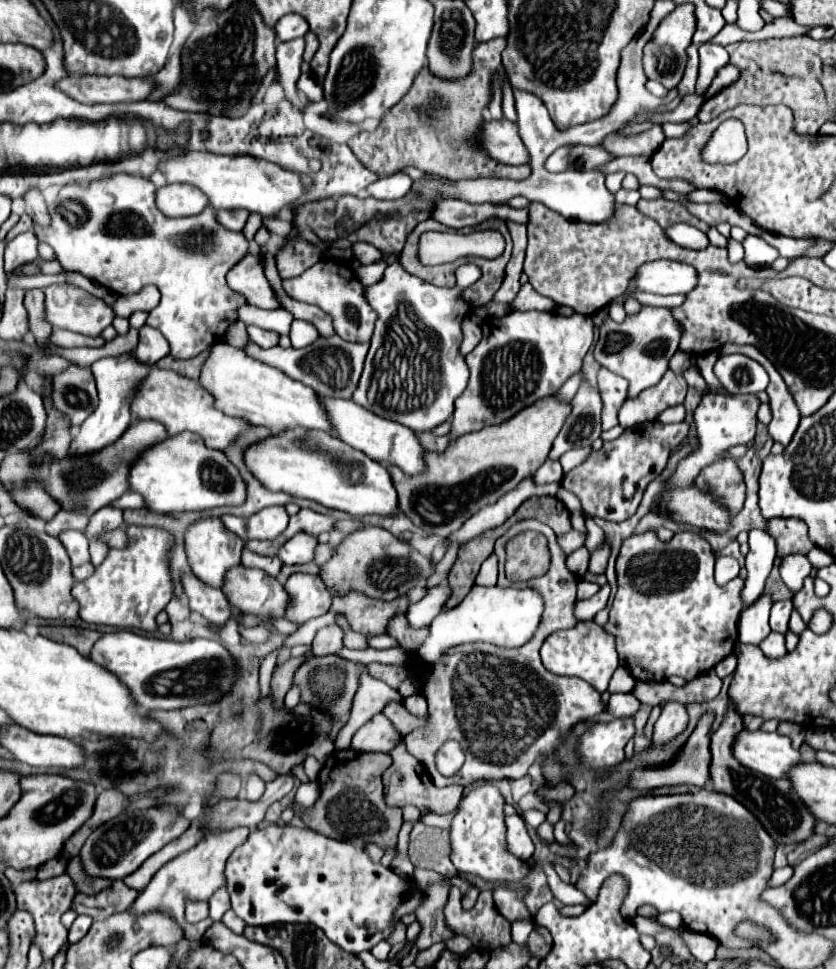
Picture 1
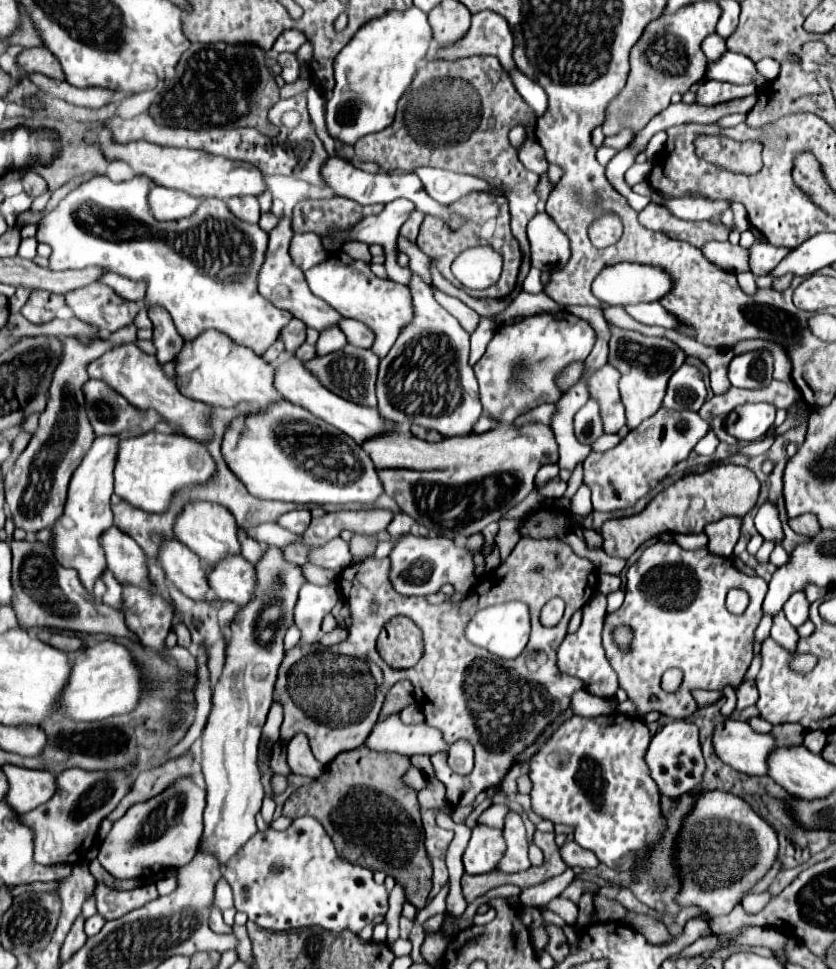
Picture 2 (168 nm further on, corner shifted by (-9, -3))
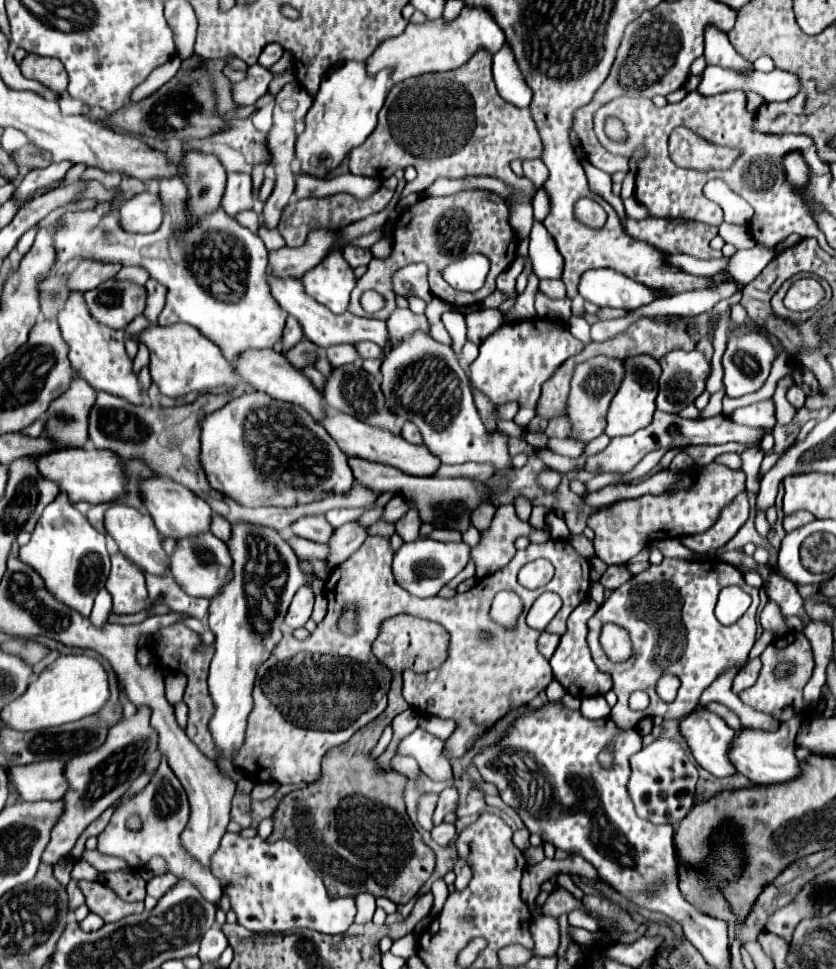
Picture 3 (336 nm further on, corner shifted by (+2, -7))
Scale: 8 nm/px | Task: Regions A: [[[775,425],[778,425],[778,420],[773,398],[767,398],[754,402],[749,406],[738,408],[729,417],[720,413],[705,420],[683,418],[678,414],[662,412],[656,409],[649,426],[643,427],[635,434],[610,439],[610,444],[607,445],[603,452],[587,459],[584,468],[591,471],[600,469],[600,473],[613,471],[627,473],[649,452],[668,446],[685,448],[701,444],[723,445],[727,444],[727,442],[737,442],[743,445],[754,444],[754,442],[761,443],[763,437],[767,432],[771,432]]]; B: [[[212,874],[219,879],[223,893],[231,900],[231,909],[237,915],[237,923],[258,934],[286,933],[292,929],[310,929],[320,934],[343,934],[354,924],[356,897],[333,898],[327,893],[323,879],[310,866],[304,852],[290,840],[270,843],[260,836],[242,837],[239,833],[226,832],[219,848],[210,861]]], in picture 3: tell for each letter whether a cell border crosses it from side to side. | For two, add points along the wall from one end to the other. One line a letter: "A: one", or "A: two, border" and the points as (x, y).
A: two, border (729, 417), (740, 424), (762, 427), (769, 431)
B: one

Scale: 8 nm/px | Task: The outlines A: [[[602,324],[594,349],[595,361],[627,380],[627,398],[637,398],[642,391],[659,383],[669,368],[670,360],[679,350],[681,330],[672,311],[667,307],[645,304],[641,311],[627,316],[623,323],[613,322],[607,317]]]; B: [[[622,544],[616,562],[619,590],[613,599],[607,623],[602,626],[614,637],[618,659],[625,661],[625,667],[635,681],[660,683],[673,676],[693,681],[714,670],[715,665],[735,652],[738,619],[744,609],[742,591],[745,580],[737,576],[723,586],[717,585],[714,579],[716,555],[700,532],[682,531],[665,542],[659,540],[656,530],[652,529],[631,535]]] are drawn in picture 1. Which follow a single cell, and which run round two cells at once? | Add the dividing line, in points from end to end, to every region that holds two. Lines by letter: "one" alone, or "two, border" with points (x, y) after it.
A: one
B: one

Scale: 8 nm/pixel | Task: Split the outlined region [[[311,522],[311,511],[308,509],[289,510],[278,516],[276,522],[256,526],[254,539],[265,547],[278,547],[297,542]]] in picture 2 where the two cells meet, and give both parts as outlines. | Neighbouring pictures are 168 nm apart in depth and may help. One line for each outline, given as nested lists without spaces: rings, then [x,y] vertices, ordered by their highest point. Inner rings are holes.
[[[308,509],[289,510],[278,516],[276,523],[280,527],[289,530],[292,534],[302,535],[311,522],[311,511]]]
[[[276,522],[259,524],[256,526],[254,539],[265,547],[278,547],[297,542],[301,539],[301,535],[292,534],[289,530],[280,527]]]

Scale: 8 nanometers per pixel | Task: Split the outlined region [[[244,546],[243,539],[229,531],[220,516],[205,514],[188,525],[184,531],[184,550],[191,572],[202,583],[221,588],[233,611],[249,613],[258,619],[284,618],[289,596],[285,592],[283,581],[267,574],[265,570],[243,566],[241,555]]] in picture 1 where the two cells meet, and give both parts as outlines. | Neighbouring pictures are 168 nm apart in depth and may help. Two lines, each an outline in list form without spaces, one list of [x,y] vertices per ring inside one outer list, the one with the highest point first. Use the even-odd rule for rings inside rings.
[[[220,516],[200,517],[184,531],[184,550],[186,553],[189,568],[201,579],[202,583],[207,583],[212,587],[222,588],[225,582],[225,574],[229,569],[241,564],[241,555],[245,544],[243,539],[229,531]]]
[[[242,564],[232,567],[228,574],[225,574],[225,582],[221,591],[225,594],[233,611],[249,613],[258,619],[284,618],[285,610],[288,608],[289,596],[288,592],[285,592],[283,581],[267,574],[262,569],[248,568]]]

